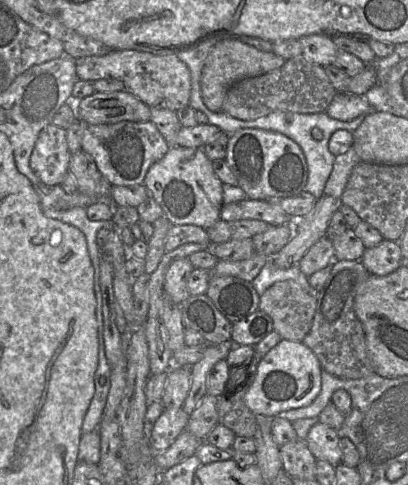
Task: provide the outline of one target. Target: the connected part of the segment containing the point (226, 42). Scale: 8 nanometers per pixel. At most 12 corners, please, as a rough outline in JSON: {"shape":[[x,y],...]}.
{"shape":[[229,33],[215,34],[205,59],[205,105],[222,111],[236,82],[285,59]]}

